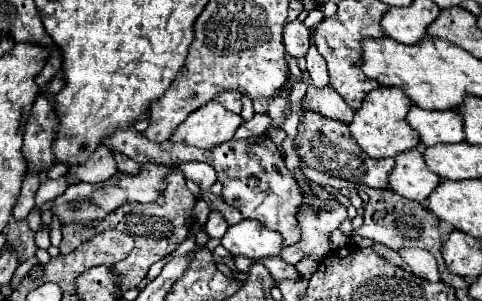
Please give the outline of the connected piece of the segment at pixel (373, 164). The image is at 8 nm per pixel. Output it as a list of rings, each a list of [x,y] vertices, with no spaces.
[[[303,109],[301,111],[301,121],[297,127],[297,135],[293,139],[293,149],[301,157],[301,161],[317,171],[335,175],[339,179],[347,179],[353,183],[363,183],[375,189],[385,189],[387,187],[387,177],[395,165],[391,157],[385,159],[373,159],[367,153],[359,149],[355,139],[349,133],[349,125],[343,121],[329,119],[313,109]]]

